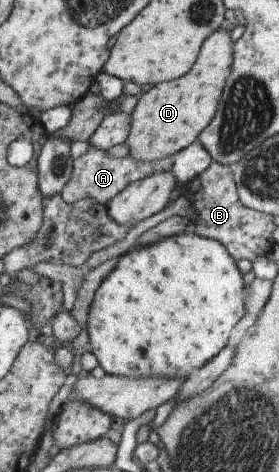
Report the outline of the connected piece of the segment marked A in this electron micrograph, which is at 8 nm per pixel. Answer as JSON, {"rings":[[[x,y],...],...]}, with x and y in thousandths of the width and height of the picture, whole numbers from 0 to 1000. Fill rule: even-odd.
{"rings":[[[315,311],[315,320],[265,339],[265,364],[254,383],[233,394],[222,415],[254,432],[283,432],[308,422],[337,422],[362,432],[387,434],[423,411],[455,400],[484,383],[513,381],[563,364],[606,364],[620,360],[620,331],[541,343],[484,339],[477,331],[455,328],[437,335],[398,331],[380,318]]]}

